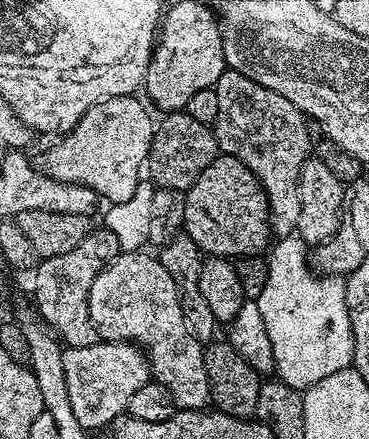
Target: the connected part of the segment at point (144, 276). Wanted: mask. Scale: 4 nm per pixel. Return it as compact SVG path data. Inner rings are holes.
M121 251L119 256L99 272L98 277L91 283L90 298L88 299L88 313L96 328L97 337L105 343L118 341L140 345L148 358L150 376L153 381L166 390L170 390L170 398L180 410L204 410L209 407L212 399L208 371L204 361L203 343L194 338L186 326L182 316L180 292L177 284L170 277L170 272L162 266L159 257L139 252Z

